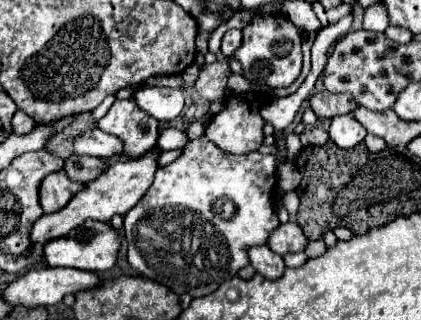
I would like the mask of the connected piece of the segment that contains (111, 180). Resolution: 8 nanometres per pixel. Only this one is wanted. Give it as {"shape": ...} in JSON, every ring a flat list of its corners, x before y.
{"shape":[[151,148,147,150,145,154,141,154,139,158,135,160,127,160,127,162,115,162,111,164,103,176,95,178,93,182,87,182,85,188,81,192,77,192,69,204,59,210,59,212,53,212,53,214,43,214,33,230,31,230,31,240,33,242,49,242,53,238,59,238,59,236,65,236,67,232,71,232,73,228,81,226,87,218,93,218,93,220,103,220,103,222,109,222,115,214,125,214,129,212,129,208,133,208,147,192,147,188,151,188,153,184,153,178,155,178,155,172,159,168,159,156,161,156,161,148]]}

